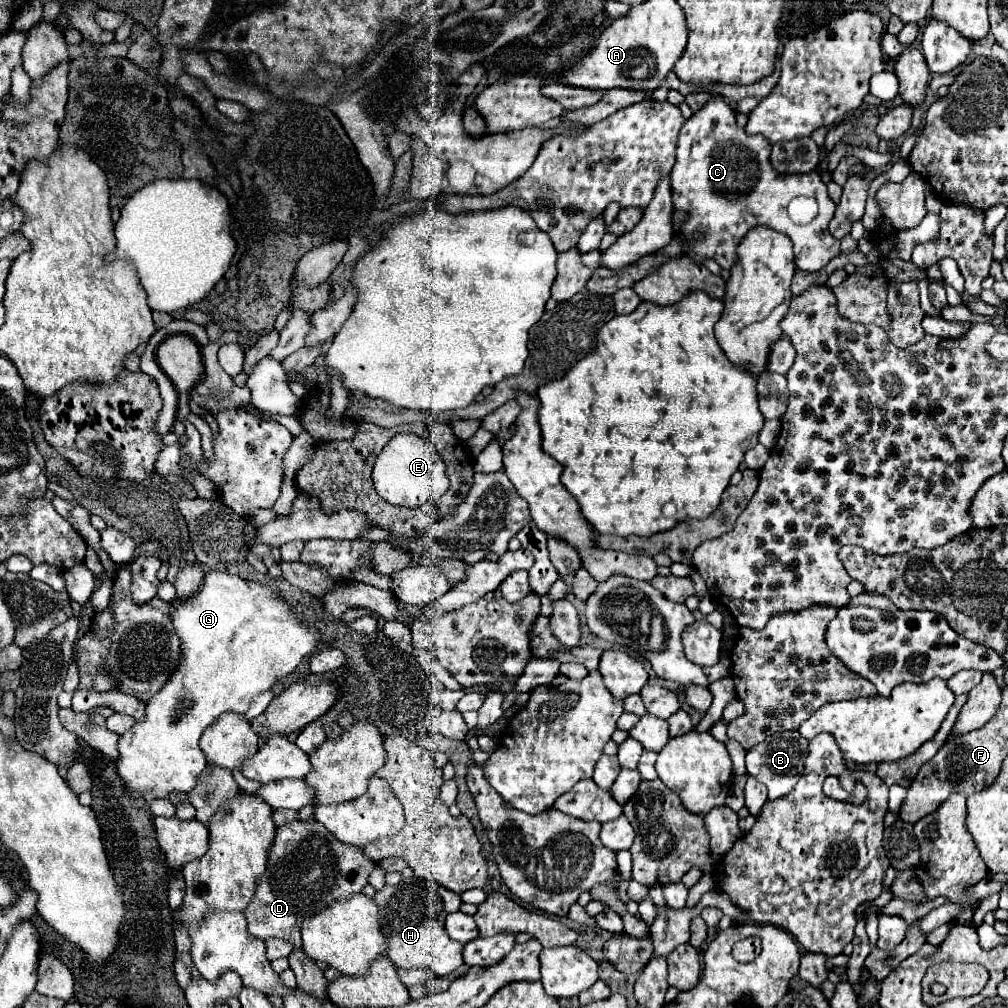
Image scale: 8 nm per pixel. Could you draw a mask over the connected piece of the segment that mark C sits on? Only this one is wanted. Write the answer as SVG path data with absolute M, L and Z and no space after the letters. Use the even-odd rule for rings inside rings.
M713 95L707 105L703 105L693 117L685 121L677 141L677 159L671 171L671 191L673 191L673 227L675 233L687 235L685 241L685 255L693 257L701 263L705 257L715 259L723 269L729 269L737 259L735 247L745 237L745 233L755 225L765 225L773 231L785 233L793 241L795 265L805 271L819 271L823 269L835 255L841 253L839 239L835 239L827 225L835 213L835 201L827 195L827 185L823 183L817 171L799 173L799 175L777 175L777 171L769 163L771 145L763 137L747 135L735 123L735 111L723 101L721 95ZM797 195L811 195L819 203L817 217L807 225L797 225L787 215L787 205Z

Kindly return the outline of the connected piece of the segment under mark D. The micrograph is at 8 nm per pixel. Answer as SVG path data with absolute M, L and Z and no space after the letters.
M293 821L277 827L265 873L257 879L257 889L245 909L249 933L259 939L277 937L301 947L301 923L325 909L331 901L359 893L375 863L359 847L343 845L319 821Z

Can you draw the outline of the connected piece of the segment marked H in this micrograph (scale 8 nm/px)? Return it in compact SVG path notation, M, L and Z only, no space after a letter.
M403 879L397 887L383 887L373 901L379 907L379 925L387 939L387 957L399 969L431 969L435 975L449 975L461 963L463 947L445 933L445 917L459 911L461 897L433 881Z

